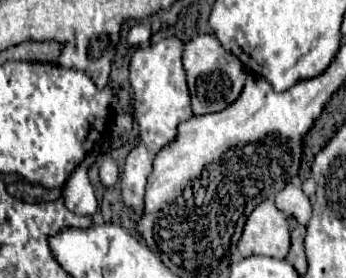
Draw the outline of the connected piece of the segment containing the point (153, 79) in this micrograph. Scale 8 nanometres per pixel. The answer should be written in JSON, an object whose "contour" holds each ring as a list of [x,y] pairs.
{"contour":[[[166,37],[150,47],[138,49],[130,61],[130,83],[134,89],[134,111],[140,125],[140,145],[130,151],[124,163],[122,173],[122,195],[126,205],[130,205],[136,213],[142,209],[142,195],[146,177],[152,171],[154,155],[176,137],[178,123],[192,117],[190,95],[186,87],[186,75],[182,67],[182,49],[184,43],[178,37]]]}

